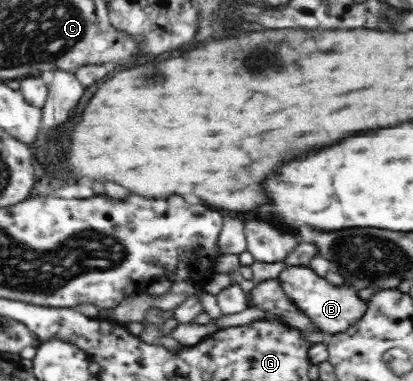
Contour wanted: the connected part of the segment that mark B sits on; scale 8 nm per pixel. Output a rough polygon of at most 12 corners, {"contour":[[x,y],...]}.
{"contour":[[287,265],[282,291],[326,335],[366,309],[352,285]]}

